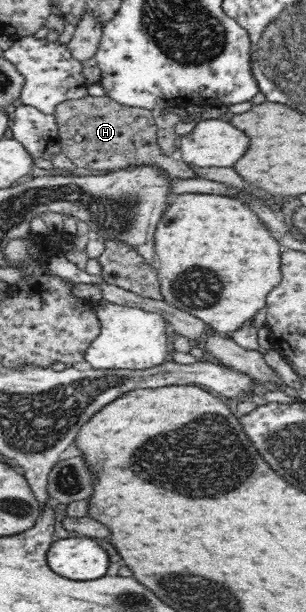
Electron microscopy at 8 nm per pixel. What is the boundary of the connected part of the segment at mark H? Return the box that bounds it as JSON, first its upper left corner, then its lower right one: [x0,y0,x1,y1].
[53,96,200,180]

